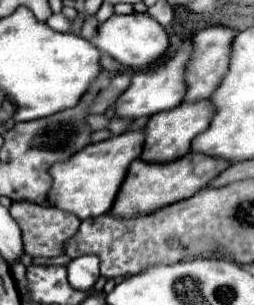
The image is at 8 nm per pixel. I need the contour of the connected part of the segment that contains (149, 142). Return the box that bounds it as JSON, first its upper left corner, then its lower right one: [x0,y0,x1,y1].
[139,99,213,163]

